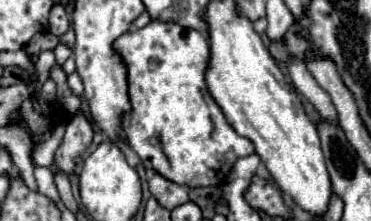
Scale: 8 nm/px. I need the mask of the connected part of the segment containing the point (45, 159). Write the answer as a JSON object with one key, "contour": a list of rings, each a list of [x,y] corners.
{"contour":[[[58,125],[58,127],[52,131],[50,139],[40,141],[40,143],[34,145],[34,149],[32,149],[32,161],[34,161],[38,167],[50,167],[50,165],[52,165],[52,157],[54,157],[56,147],[58,147],[60,141],[62,141],[62,133],[64,133],[64,129],[62,129],[62,125]]]}

